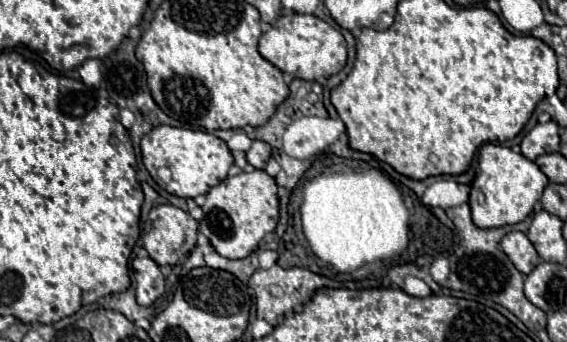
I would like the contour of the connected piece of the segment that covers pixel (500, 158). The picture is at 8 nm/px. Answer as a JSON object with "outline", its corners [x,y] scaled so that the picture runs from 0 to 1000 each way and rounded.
{"outline":[[[855,418],[845,436],[841,512],[831,535],[827,605],[834,652],[848,670],[862,670],[922,646],[940,617],[940,599],[954,582],[965,535],[968,523],[951,500],[951,488],[919,447],[905,447],[901,436],[884,424]]]}

